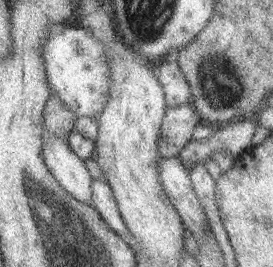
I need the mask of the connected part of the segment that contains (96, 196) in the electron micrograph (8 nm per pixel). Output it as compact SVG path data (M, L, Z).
M102 178L93 179L91 187L95 210L101 215L101 218L110 229L132 246L134 244L134 237L132 237L130 229L126 227L120 211L118 211L112 187Z

